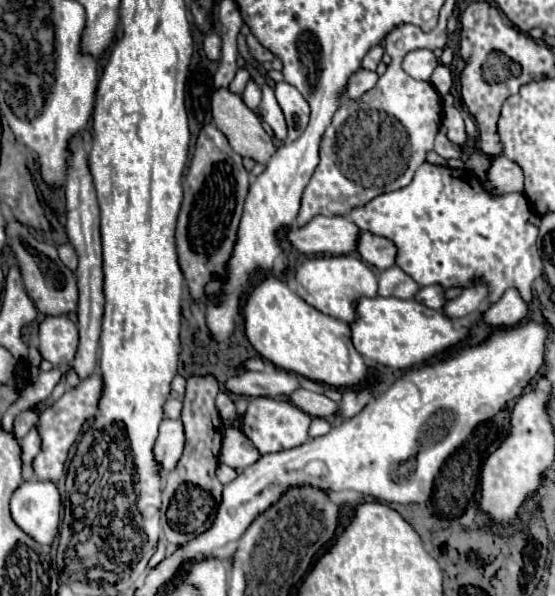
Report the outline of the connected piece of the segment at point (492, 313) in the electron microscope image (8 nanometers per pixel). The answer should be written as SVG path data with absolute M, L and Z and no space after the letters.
M511 289L483 311L483 321L489 327L515 327L515 323L521 323L527 317L527 311L527 303L519 295L519 291Z

